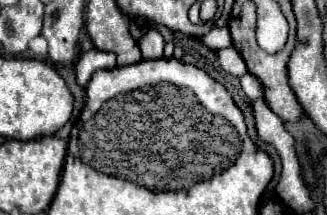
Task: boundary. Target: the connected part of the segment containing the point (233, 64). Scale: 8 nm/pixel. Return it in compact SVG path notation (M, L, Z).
M226 47L226 49L218 51L218 61L220 61L220 67L234 77L242 77L248 71L242 55L234 47Z

